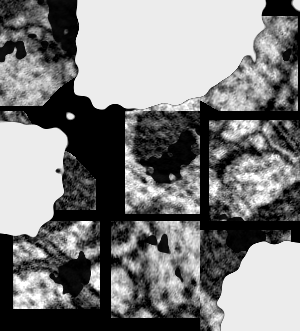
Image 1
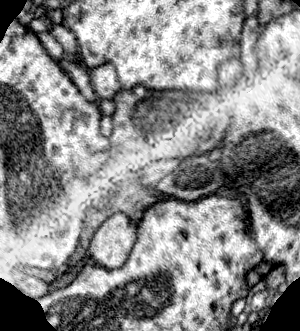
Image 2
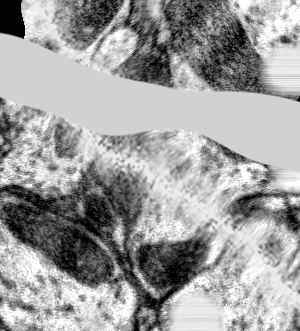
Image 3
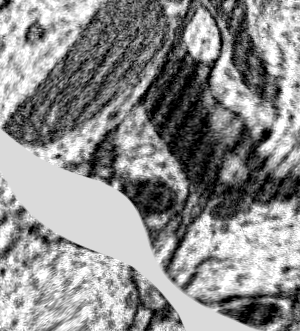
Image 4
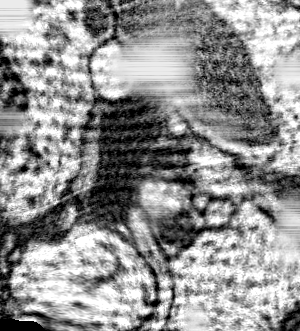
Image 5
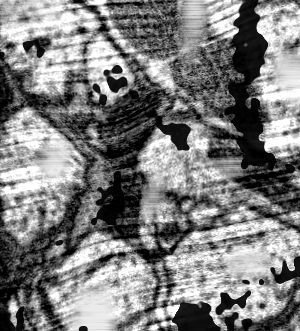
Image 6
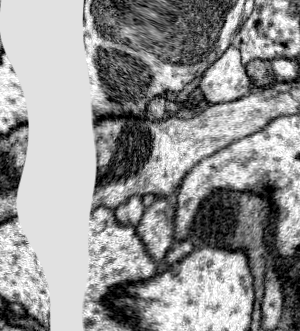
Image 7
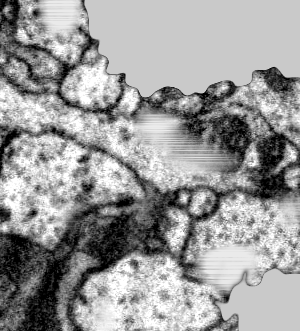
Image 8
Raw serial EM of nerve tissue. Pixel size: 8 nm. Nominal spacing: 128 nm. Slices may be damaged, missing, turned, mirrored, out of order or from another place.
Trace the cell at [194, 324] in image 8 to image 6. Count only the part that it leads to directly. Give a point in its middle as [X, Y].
[100, 285]

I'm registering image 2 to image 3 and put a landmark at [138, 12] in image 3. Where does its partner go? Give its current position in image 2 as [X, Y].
[84, 264]

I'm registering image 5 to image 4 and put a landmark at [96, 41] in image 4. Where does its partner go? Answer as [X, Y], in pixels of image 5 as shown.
[237, 71]

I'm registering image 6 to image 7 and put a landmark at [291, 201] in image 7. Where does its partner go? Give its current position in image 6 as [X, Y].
[58, 208]

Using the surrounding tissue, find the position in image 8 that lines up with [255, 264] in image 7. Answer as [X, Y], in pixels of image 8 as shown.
[65, 264]

